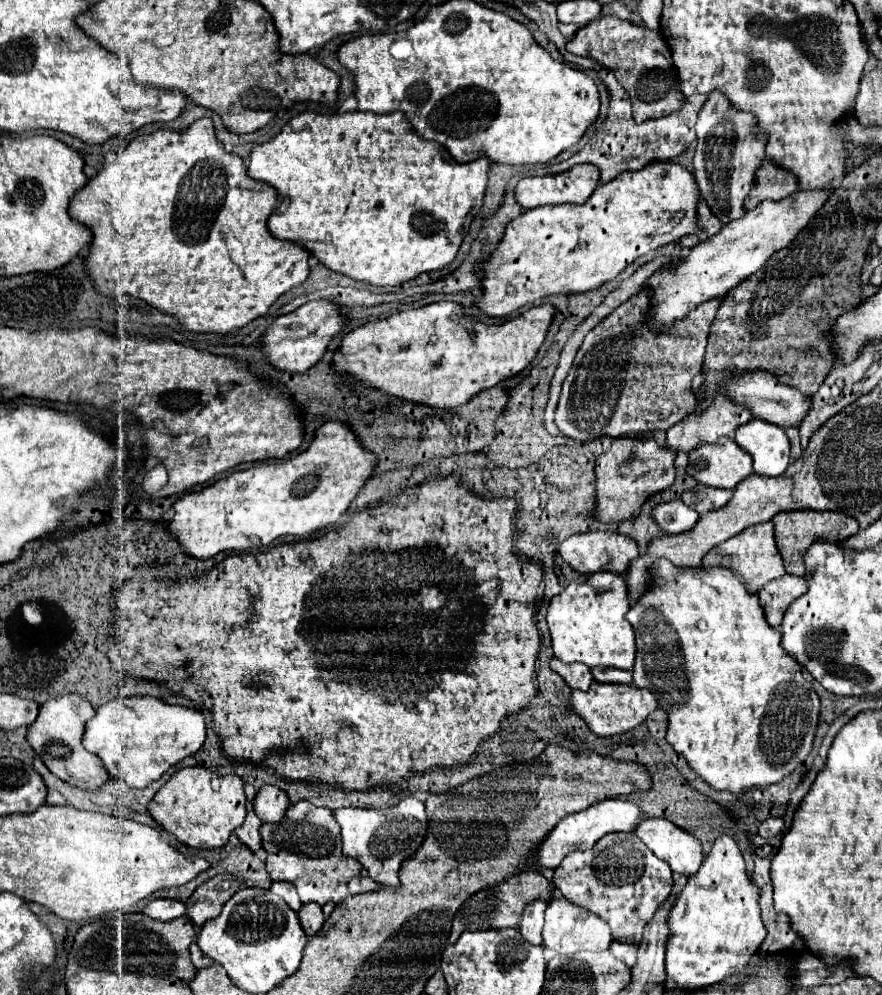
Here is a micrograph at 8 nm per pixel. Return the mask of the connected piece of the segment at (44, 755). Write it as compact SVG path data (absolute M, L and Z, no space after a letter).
M66 694L62 698L48 700L42 704L40 714L36 722L28 728L28 740L34 748L34 752L42 758L46 768L60 780L82 788L82 790L98 790L106 780L108 772L100 768L100 760L88 752L82 744L86 722L96 714L96 710L90 706L88 700L84 700L78 694Z

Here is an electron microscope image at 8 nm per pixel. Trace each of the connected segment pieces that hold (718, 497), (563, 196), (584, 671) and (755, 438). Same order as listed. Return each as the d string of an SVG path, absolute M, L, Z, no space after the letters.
M698 484L696 490L686 492L682 496L682 500L696 512L706 514L710 510L718 510L718 508L726 506L730 502L732 494L734 494L734 490L718 490L718 488L706 488L704 484Z
M580 164L552 176L522 178L516 184L514 198L524 210L546 204L584 204L598 186L598 180L598 168L592 164Z
M552 658L550 666L552 666L552 670L556 674L560 674L564 678L564 682L572 690L586 690L586 688L590 688L590 684L594 680L592 672L590 672L590 668L586 664L578 664L578 662L574 662L574 664L562 664L558 658Z
M750 420L736 430L734 440L754 458L754 474L780 476L790 462L790 442L782 428Z

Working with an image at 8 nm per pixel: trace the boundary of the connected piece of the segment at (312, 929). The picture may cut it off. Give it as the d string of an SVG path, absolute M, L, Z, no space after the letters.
M314 902L302 904L298 916L300 916L300 926L304 928L304 932L306 932L308 936L314 936L314 934L322 928L322 924L324 924L324 920L326 920L324 914L322 914L322 906L318 906L318 904L314 904Z

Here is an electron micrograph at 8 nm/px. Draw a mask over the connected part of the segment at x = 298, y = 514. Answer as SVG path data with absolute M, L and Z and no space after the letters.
M326 422L316 430L312 444L302 454L294 456L294 460L262 462L254 468L234 472L226 480L218 480L200 492L184 494L172 504L174 514L164 522L164 526L168 534L180 544L184 554L196 560L208 560L222 550L256 550L268 546L278 536L306 538L338 522L340 514L350 508L360 488L372 476L376 460L376 454L364 450L346 424Z

